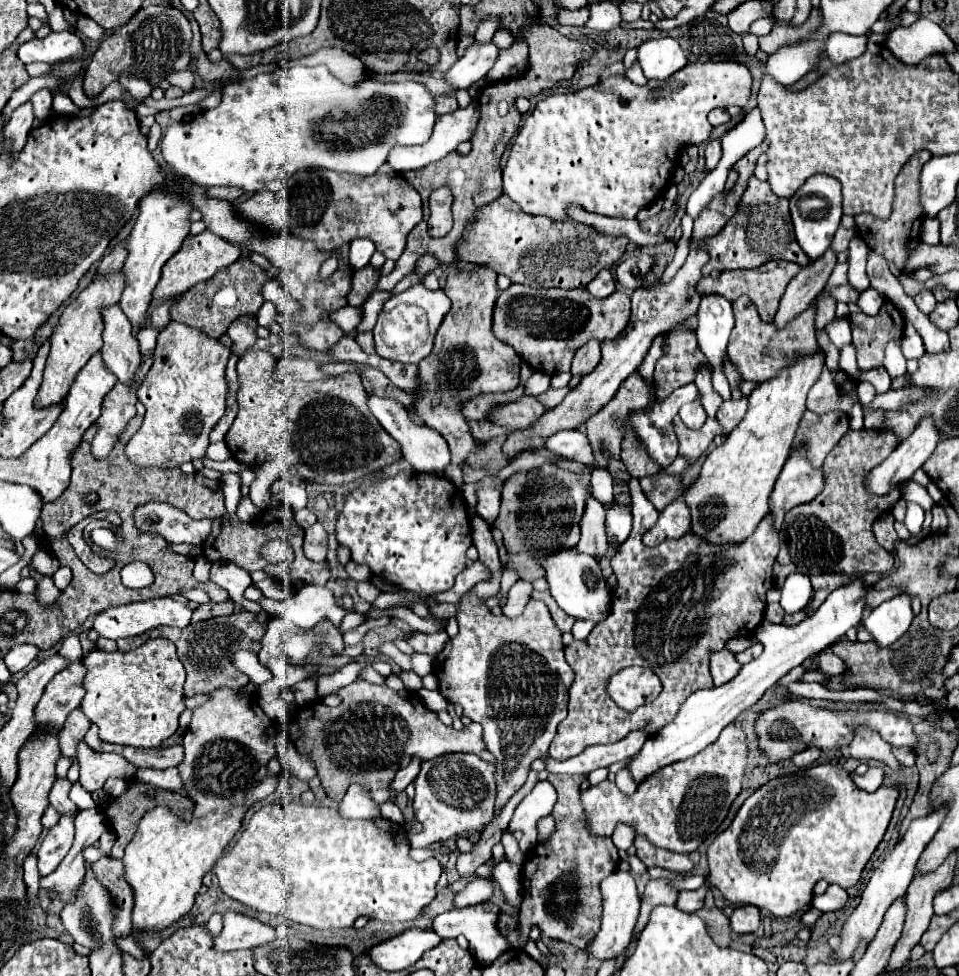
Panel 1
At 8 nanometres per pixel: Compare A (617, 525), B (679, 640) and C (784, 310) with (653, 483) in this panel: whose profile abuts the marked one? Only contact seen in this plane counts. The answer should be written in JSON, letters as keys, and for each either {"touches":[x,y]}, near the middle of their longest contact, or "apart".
{"A":"apart","B":{"touches":[647,496]},"C":"apart"}

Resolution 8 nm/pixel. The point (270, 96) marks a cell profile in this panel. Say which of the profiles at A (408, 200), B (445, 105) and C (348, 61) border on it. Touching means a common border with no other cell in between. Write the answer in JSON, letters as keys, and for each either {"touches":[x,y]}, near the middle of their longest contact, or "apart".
{"A":{"touches":[323,167]},"B":{"touches":[434,105]},"C":{"touches":[342,81]}}

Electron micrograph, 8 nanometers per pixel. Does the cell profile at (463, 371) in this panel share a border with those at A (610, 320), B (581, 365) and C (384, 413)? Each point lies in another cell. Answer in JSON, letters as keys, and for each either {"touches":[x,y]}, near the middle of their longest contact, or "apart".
{"A":{"touches":[494,333]},"B":"apart","C":{"touches":[444,440]}}

